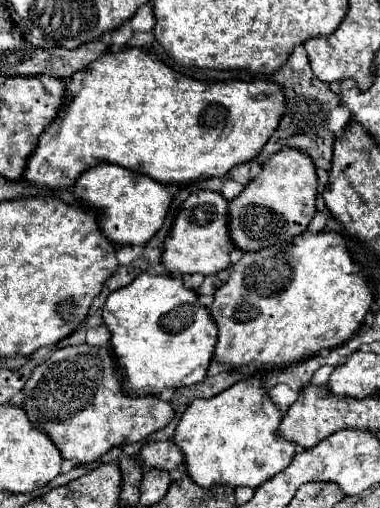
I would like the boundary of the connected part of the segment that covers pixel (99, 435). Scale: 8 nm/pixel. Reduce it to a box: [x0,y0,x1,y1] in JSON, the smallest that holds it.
[23,343,173,465]

